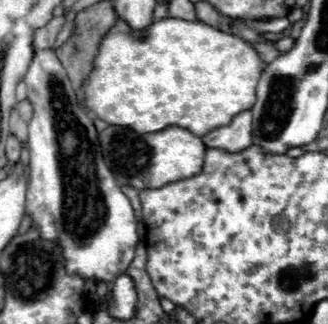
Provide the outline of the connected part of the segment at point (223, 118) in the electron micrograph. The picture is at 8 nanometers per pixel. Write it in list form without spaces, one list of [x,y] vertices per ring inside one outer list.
[[[165,17],[153,21],[145,31],[133,31],[127,21],[117,19],[113,29],[101,39],[93,71],[85,77],[85,107],[109,125],[129,127],[135,133],[153,133],[169,125],[179,125],[203,137],[205,133],[229,125],[231,119],[253,107],[255,85],[261,77],[261,59],[255,49],[237,35],[223,33],[201,21]]]

